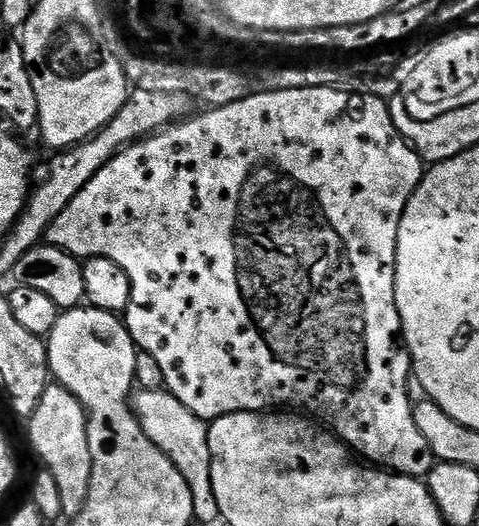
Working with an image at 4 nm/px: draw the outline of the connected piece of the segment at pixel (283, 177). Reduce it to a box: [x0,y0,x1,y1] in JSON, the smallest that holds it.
[47,86,435,479]

